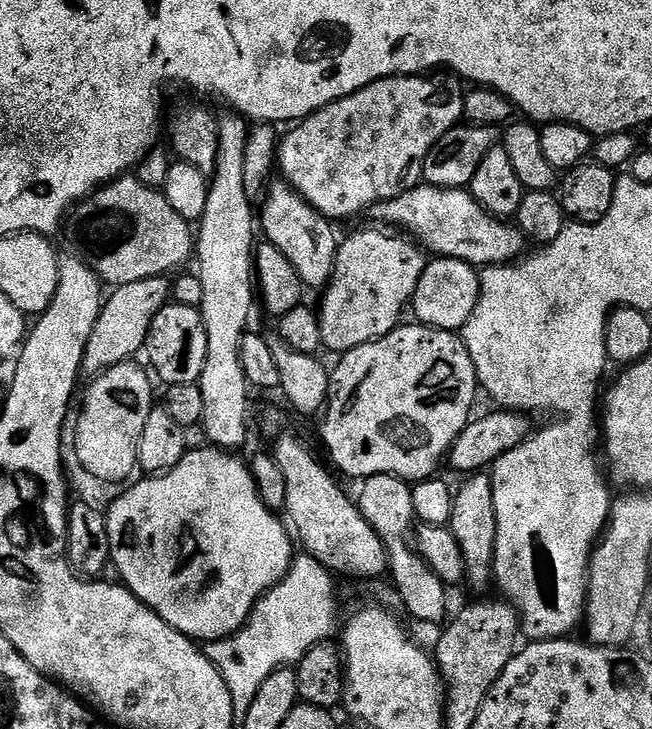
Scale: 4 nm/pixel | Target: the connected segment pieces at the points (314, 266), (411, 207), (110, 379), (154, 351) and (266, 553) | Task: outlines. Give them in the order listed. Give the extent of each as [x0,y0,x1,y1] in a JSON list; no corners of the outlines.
[[258,182,338,290],[370,182,526,266],[76,362,154,484],[147,302,206,385],[106,446,294,642]]

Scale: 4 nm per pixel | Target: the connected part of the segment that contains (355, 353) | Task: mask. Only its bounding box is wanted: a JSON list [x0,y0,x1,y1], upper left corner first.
[320,322,478,482]

